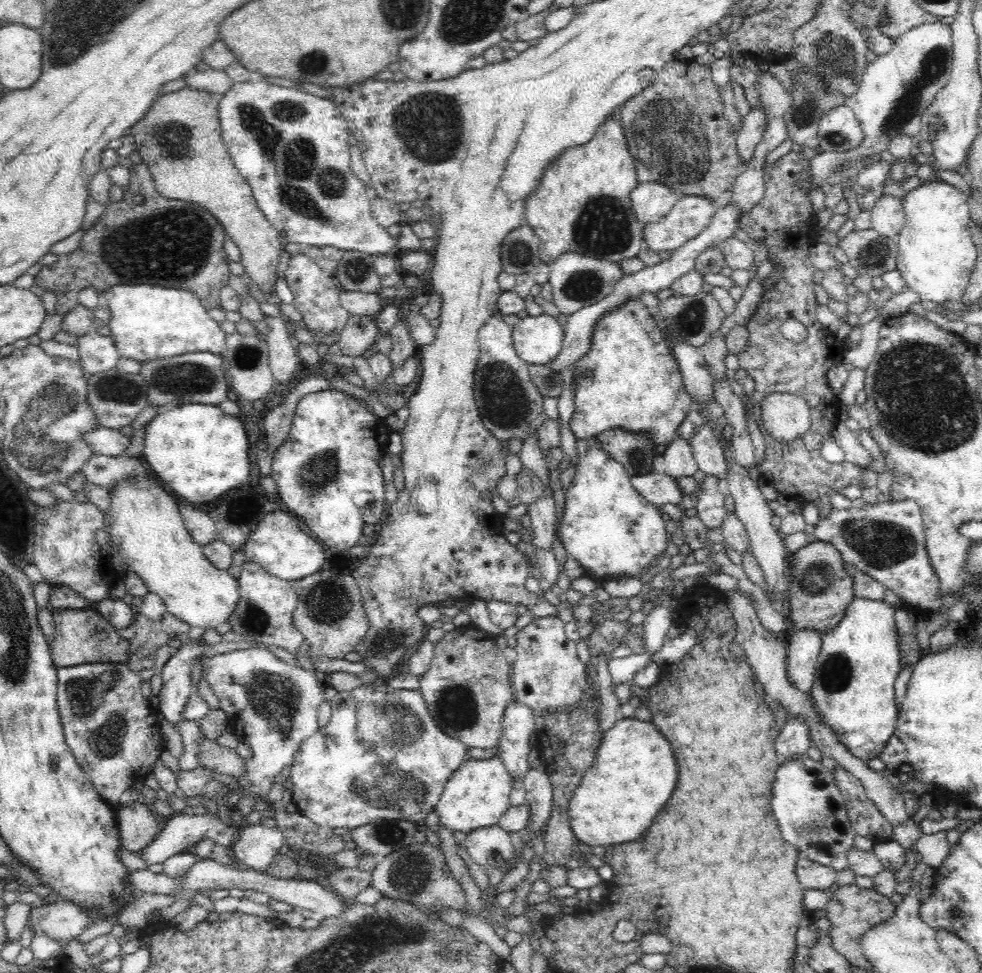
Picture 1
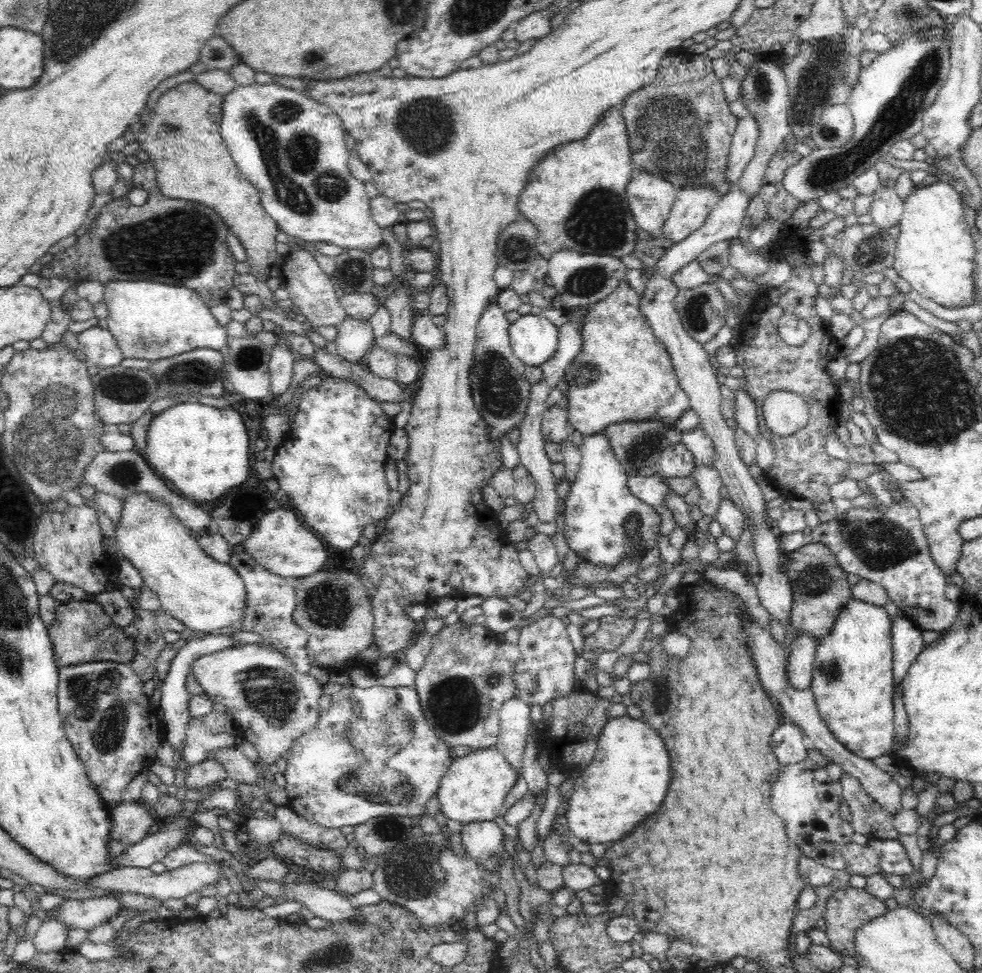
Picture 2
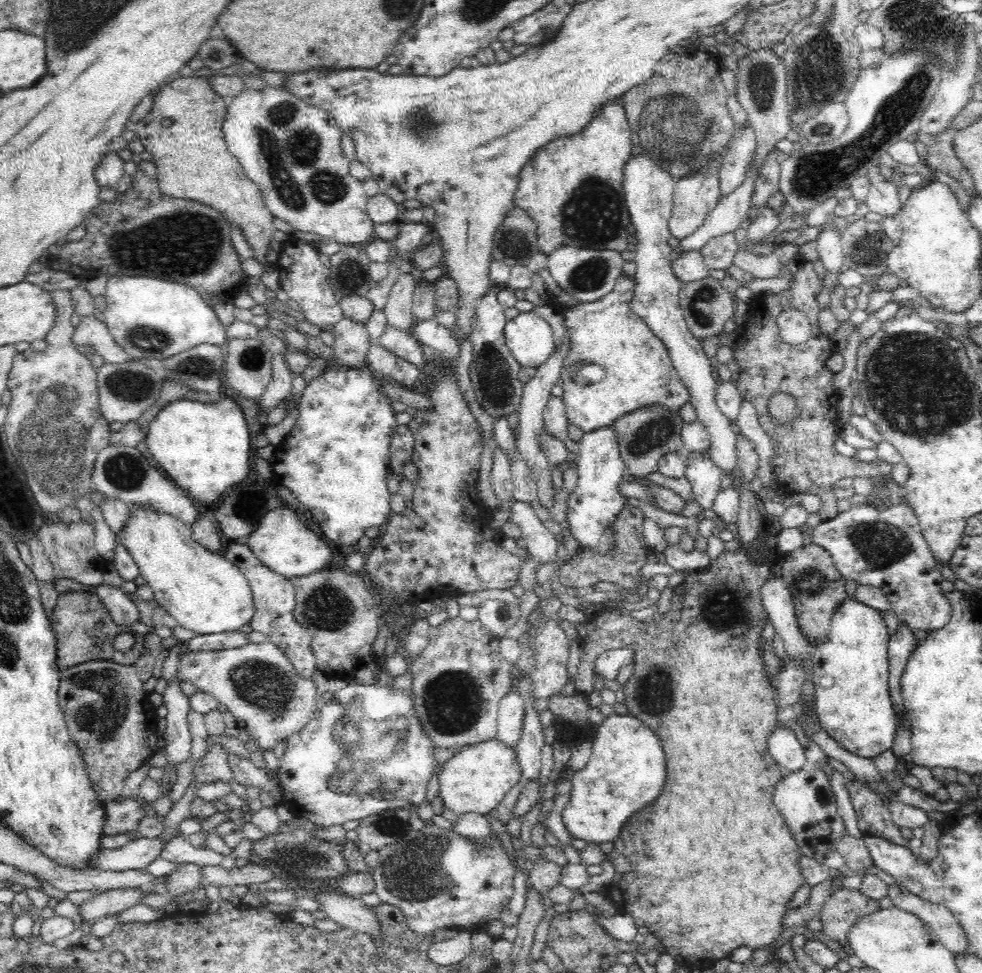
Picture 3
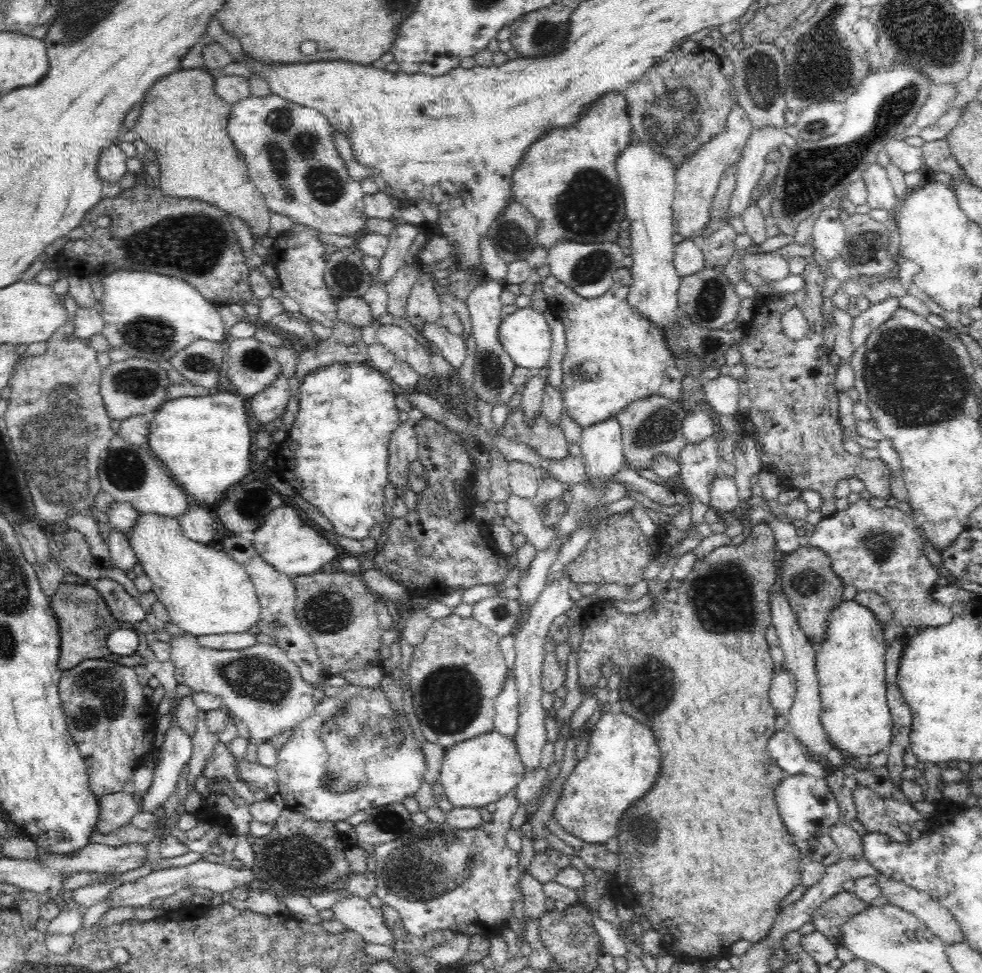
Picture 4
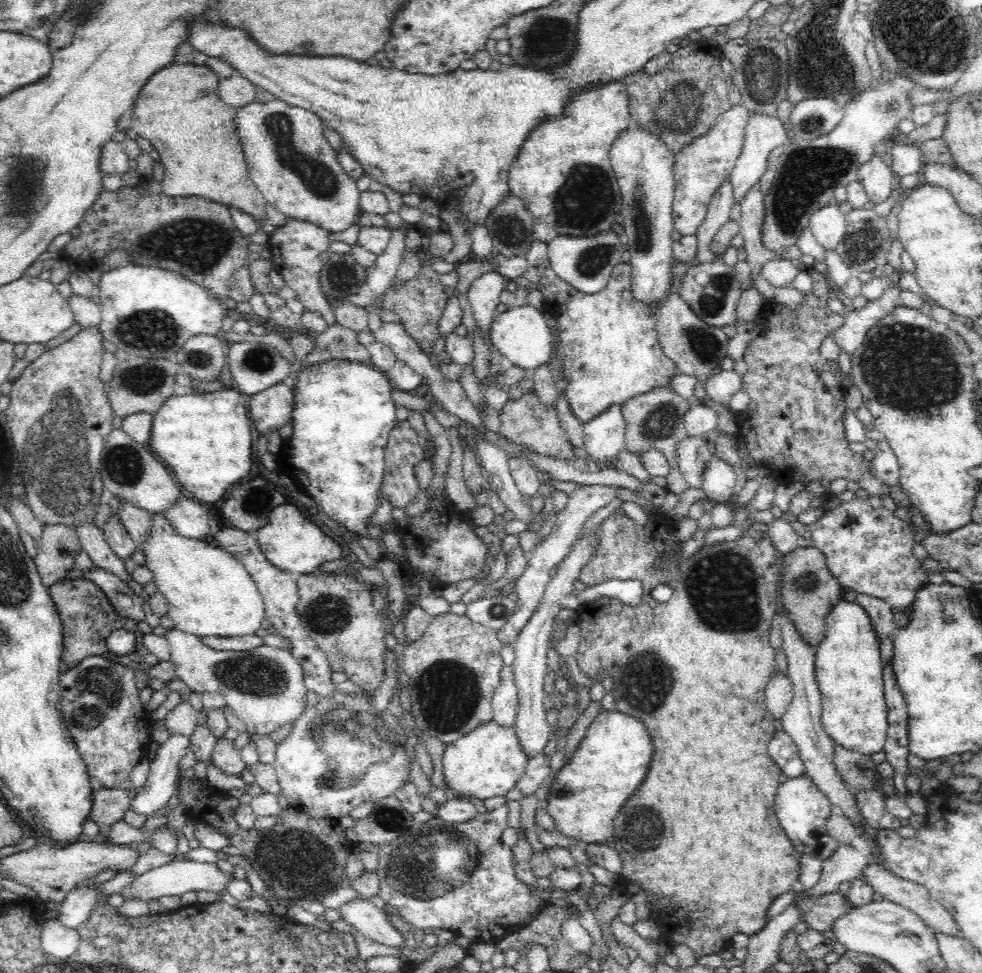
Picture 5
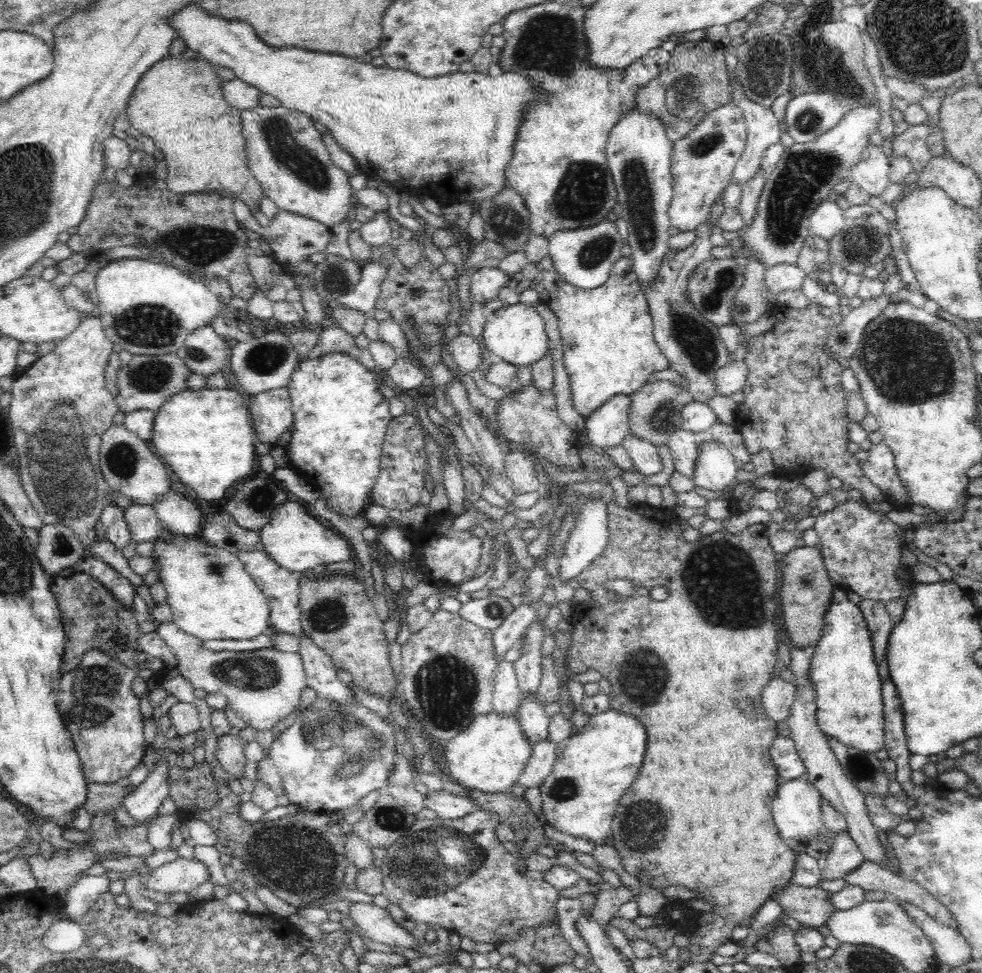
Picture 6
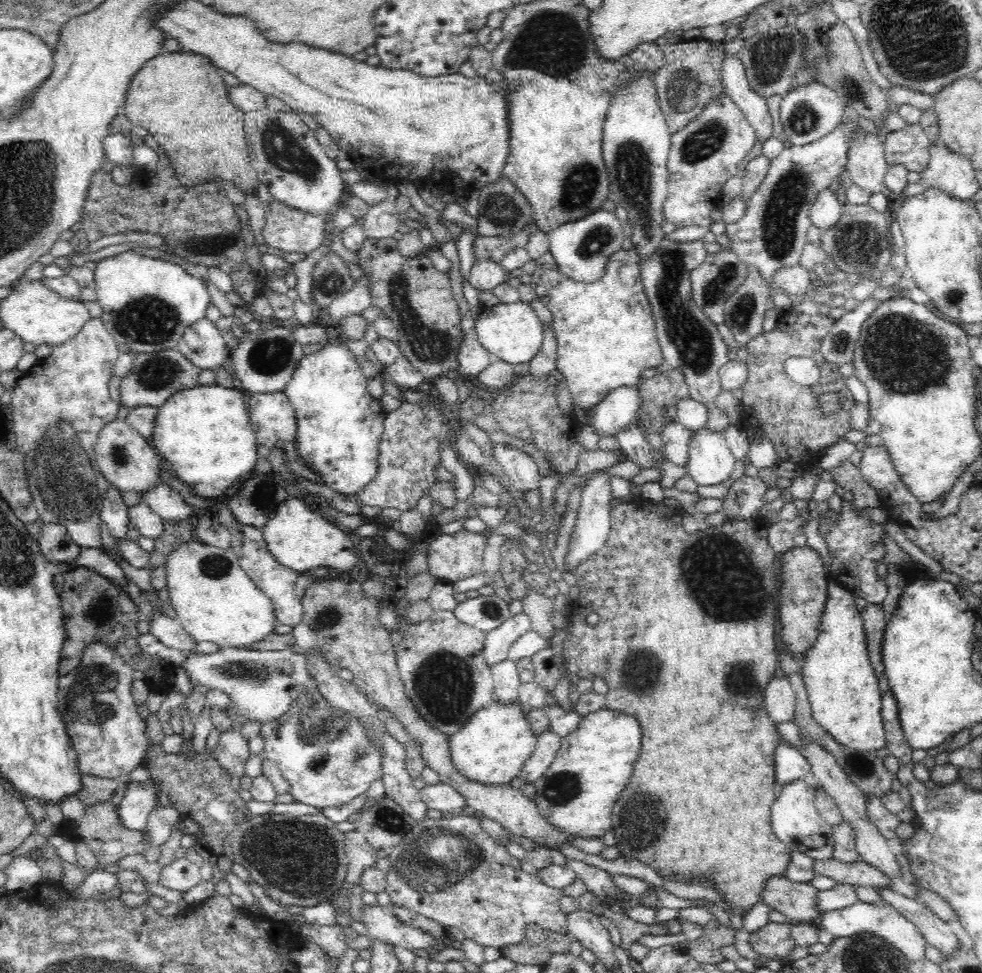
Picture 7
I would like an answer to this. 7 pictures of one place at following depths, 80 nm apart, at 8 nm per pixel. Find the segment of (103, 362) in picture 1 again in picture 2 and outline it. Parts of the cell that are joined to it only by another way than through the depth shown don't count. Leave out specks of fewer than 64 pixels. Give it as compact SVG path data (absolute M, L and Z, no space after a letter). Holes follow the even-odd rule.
M98 325L78 333L77 340L78 349L84 352L93 371L120 365L125 359L111 332Z

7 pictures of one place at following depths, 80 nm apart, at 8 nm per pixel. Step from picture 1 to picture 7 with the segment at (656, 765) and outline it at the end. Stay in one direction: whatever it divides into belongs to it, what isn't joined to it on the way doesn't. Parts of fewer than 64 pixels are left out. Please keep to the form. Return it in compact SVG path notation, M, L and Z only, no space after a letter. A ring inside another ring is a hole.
M607 709L590 712L561 745L544 776L533 782L538 810L568 835L601 839L612 829L613 806L630 780L640 752L640 724L635 716Z

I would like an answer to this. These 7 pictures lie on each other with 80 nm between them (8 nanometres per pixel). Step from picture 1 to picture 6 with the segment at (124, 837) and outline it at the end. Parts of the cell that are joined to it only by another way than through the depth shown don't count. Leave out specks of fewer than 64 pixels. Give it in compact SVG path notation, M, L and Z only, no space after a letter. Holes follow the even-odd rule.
M88 783L83 807L90 813L113 813L114 806L122 804L127 795L126 787L117 783Z

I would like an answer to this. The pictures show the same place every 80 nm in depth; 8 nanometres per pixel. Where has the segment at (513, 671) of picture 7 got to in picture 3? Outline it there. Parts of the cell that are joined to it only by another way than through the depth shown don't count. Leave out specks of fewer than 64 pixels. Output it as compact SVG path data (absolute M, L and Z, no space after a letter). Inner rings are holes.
M515 686L513 687L512 692L508 692L508 696L500 700L495 737L502 744L512 747L516 751L526 709L524 709L524 701L520 699Z

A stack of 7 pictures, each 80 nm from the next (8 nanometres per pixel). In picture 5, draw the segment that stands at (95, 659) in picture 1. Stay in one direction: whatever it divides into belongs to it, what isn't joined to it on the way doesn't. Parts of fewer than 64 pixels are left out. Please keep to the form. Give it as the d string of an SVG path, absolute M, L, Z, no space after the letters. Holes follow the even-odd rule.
M74 577L72 580L65 578L61 582L56 582L54 586L49 588L49 592L59 613L61 624L63 627L63 654L62 662L60 662L59 669L61 672L70 670L74 666L78 666L84 658L87 656L98 655L106 657L111 661L127 664L128 667L133 669L148 670L153 666L156 666L161 660L153 654L146 654L146 664L140 665L141 656L144 656L142 650L135 650L128 655L120 656L113 654L113 652L106 645L108 636L114 630L124 629L128 630L136 637L138 636L138 642L142 639L142 632L138 630L137 623L130 618L121 618L114 606L110 603L110 600L104 595L104 592L90 580L85 578Z

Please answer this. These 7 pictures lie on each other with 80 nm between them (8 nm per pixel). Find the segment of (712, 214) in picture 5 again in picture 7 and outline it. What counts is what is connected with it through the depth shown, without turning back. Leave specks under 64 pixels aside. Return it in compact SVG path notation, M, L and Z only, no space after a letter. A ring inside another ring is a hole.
M666 236L660 240L656 250L641 262L640 277L655 318L655 333L664 356L664 366L682 370L689 386L689 397L707 406L707 427L714 432L722 432L731 424L715 400L721 391L719 369L729 362L728 346L718 333L717 324L694 302L690 280L691 272L705 261L708 254L704 243L702 238L682 243Z

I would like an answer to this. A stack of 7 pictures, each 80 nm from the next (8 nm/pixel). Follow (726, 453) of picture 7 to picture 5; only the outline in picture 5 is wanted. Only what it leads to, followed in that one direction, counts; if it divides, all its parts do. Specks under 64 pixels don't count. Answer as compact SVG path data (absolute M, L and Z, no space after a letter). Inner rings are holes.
M717 455L705 464L701 479L706 498L728 504L732 504L732 496L738 492L741 481L738 469Z

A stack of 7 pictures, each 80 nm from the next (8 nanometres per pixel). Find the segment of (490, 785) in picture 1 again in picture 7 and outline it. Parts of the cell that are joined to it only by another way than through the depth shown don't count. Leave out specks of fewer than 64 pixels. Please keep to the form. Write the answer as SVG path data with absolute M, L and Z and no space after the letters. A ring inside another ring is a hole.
M494 701L484 710L474 713L458 732L449 737L454 768L464 777L488 785L508 784L518 777L538 740L528 725L527 710L519 704L502 706Z

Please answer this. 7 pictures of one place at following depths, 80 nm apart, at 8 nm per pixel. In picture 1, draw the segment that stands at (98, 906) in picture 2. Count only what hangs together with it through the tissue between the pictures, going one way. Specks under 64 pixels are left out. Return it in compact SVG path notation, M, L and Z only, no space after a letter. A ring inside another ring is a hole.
M56 898L43 907L31 908L28 919L33 925L35 936L48 935L65 947L91 925L92 913L74 902Z

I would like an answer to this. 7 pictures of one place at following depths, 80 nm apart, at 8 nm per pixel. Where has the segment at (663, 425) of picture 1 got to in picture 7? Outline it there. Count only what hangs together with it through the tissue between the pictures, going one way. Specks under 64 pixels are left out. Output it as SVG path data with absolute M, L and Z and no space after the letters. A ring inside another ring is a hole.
M634 247L611 254L605 262L604 276L591 284L573 281L562 274L550 251L534 262L536 269L530 285L536 298L552 313L557 338L556 370L566 378L575 405L592 409L614 389L640 384L643 370L664 366Z

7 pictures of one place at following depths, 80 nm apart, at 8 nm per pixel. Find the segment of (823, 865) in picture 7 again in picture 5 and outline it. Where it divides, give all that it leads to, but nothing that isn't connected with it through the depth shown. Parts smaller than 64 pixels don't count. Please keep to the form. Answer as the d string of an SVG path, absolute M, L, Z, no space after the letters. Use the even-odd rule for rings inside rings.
M873 863L866 866L860 877L866 884L869 884L878 895L882 894L884 898L916 913L932 931L936 933L942 932L946 935L961 936L961 930L958 928L954 917L938 900L932 898L932 895L924 886L892 874L892 872L884 869L880 863Z

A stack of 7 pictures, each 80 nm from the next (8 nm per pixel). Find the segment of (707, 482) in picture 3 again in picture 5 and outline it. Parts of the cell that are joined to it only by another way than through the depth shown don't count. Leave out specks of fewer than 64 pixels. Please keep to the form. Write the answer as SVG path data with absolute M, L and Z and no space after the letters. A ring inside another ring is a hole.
M717 429L690 437L686 435L676 447L676 467L692 488L701 488L705 464L715 455L714 446L720 436L730 436Z

